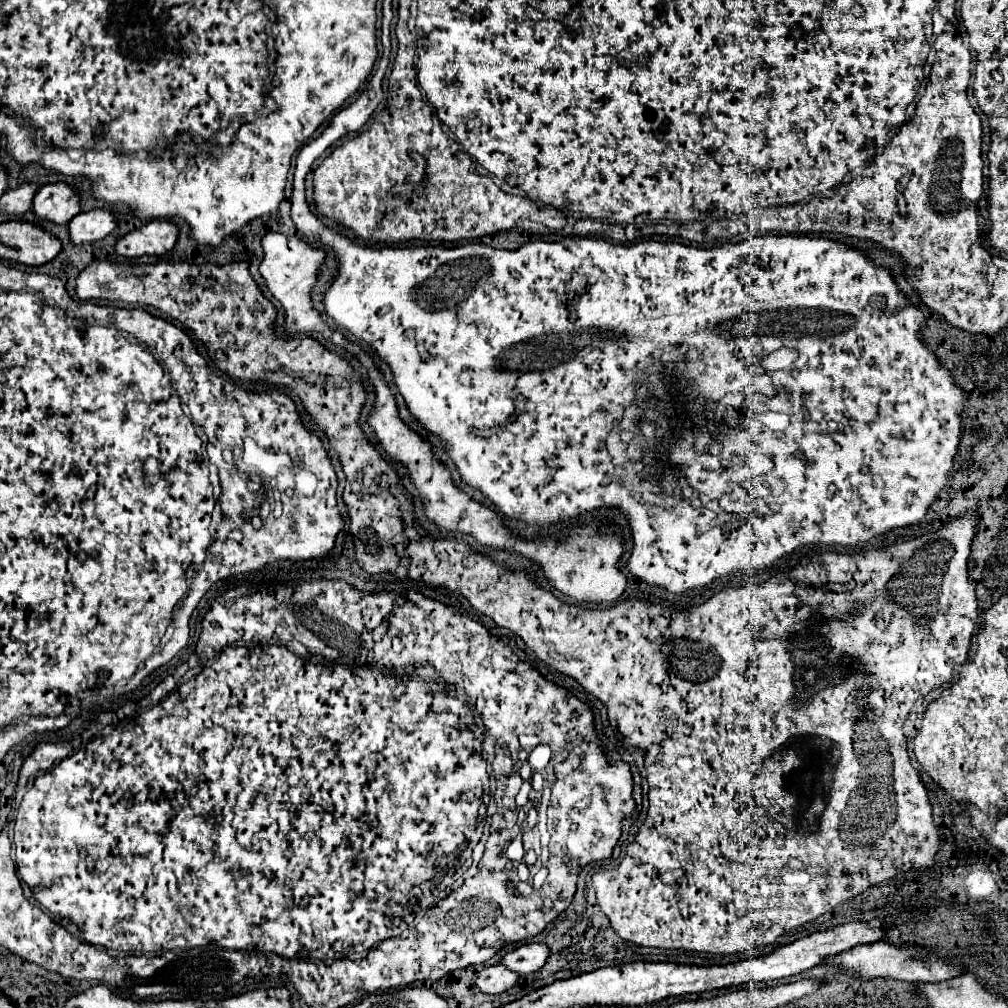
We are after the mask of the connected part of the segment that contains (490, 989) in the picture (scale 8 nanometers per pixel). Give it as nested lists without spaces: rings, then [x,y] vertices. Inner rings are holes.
[[[498,963],[498,965],[486,967],[486,969],[480,973],[476,985],[478,985],[478,989],[480,989],[482,993],[500,995],[500,993],[508,991],[510,987],[514,987],[516,981],[518,981],[518,973],[510,971],[510,969],[508,969],[506,965],[502,965],[502,963]]]

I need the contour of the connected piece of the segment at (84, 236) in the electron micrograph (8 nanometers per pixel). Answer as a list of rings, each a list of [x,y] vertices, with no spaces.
[[[92,209],[88,213],[78,213],[70,223],[72,243],[88,243],[106,237],[116,229],[118,219],[106,209]]]

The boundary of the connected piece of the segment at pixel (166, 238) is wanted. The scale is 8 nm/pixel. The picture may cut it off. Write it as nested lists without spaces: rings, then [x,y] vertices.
[[[150,221],[116,243],[116,253],[122,257],[162,255],[168,253],[178,241],[178,227],[170,221]]]

